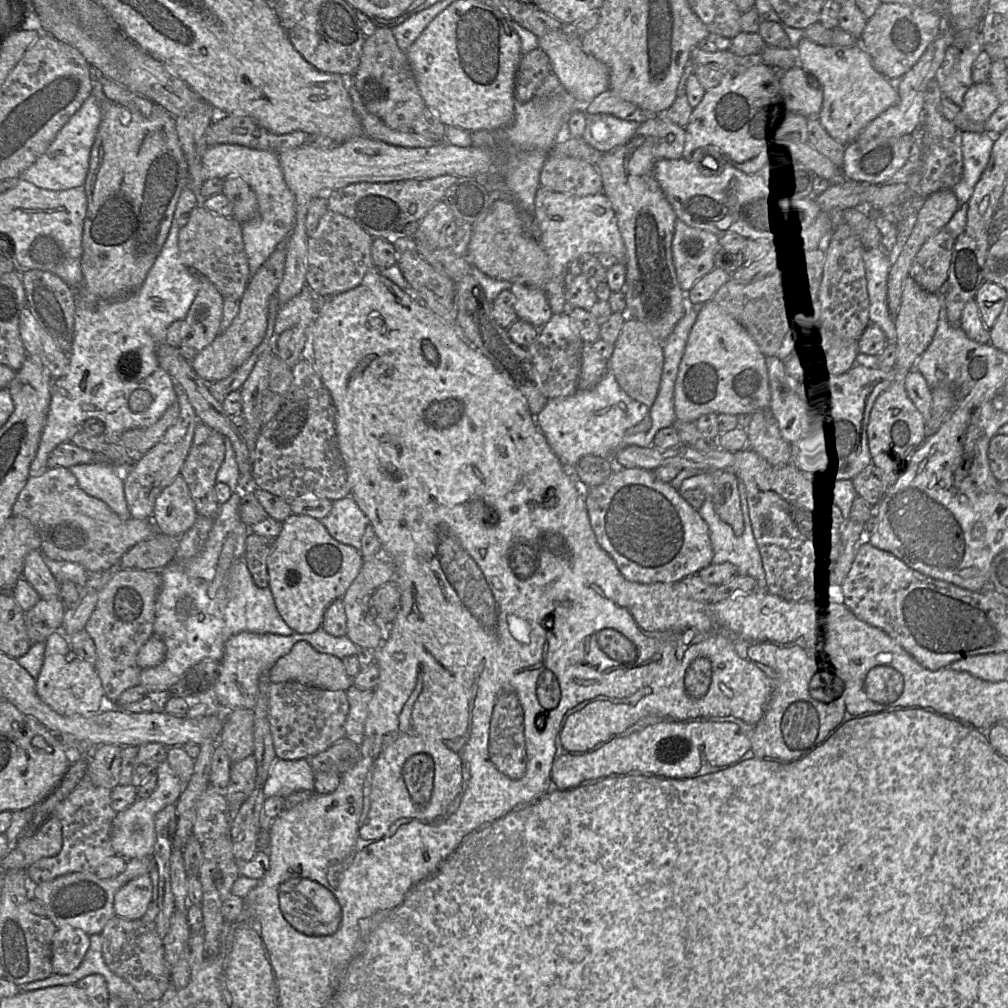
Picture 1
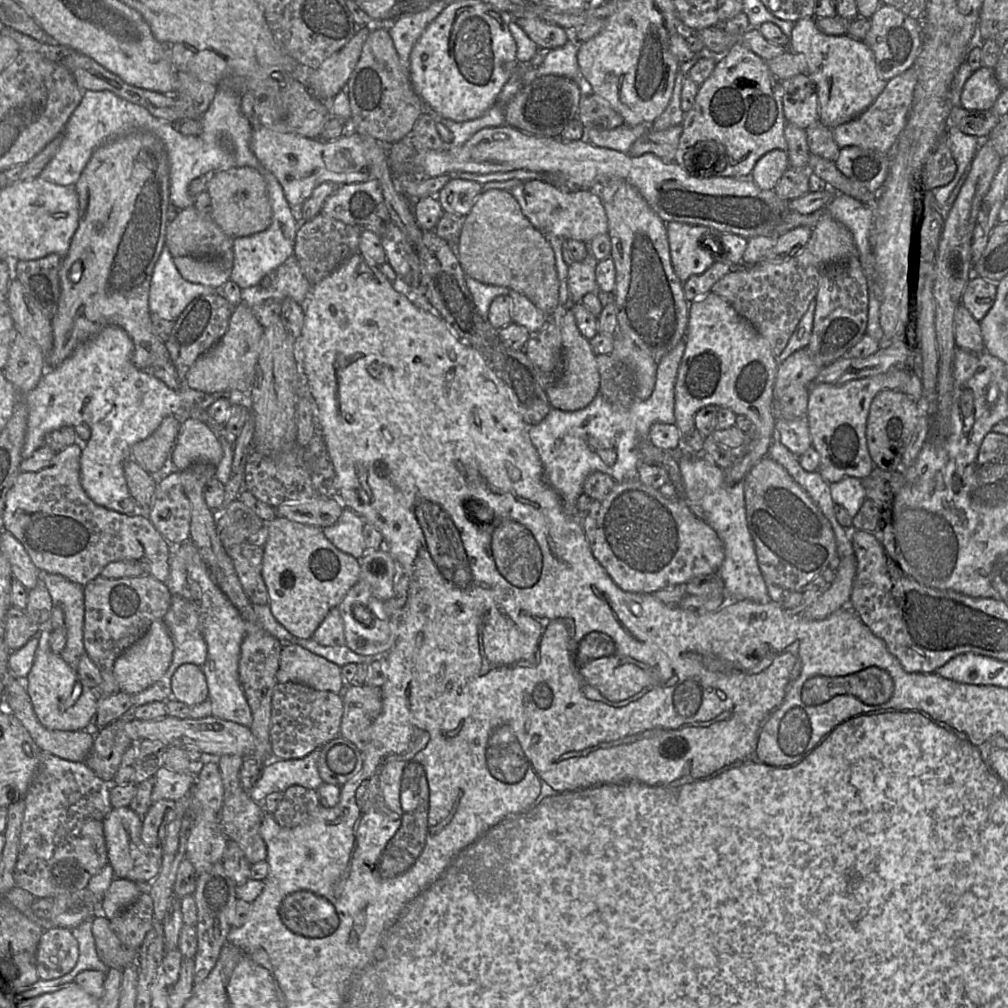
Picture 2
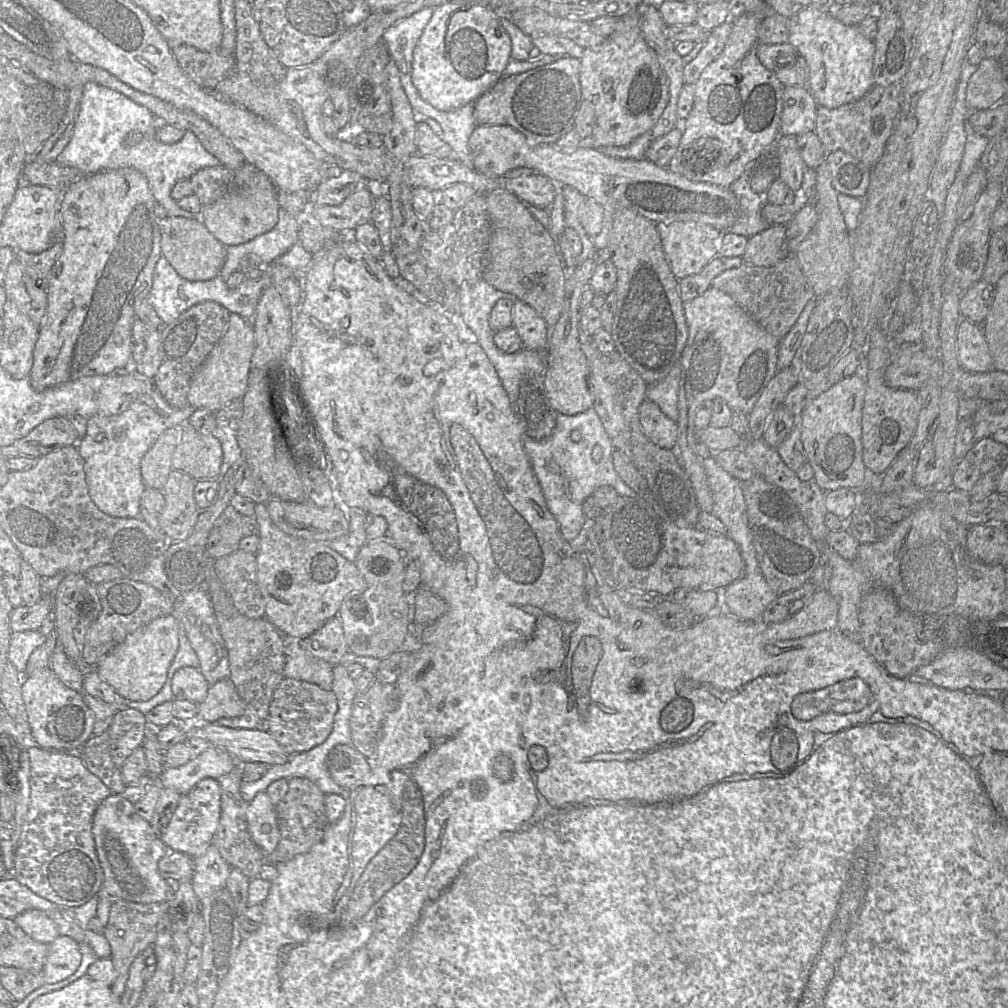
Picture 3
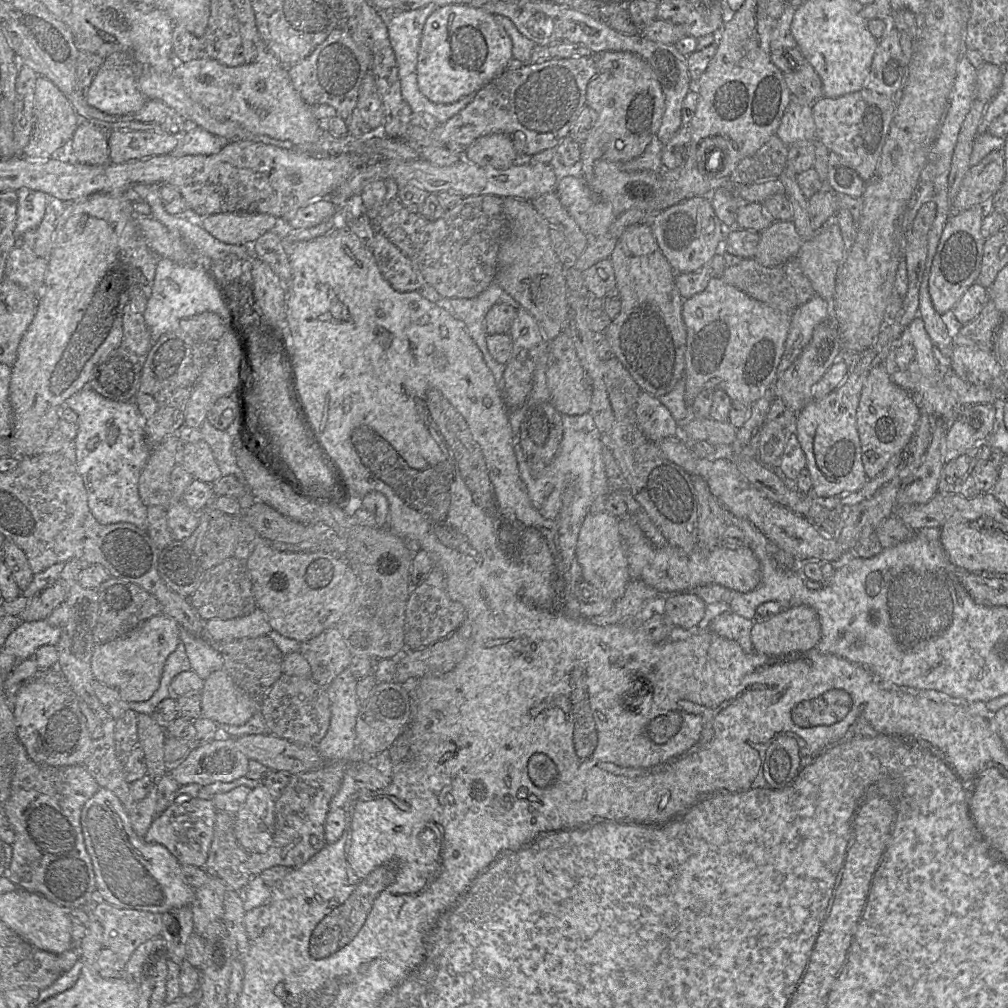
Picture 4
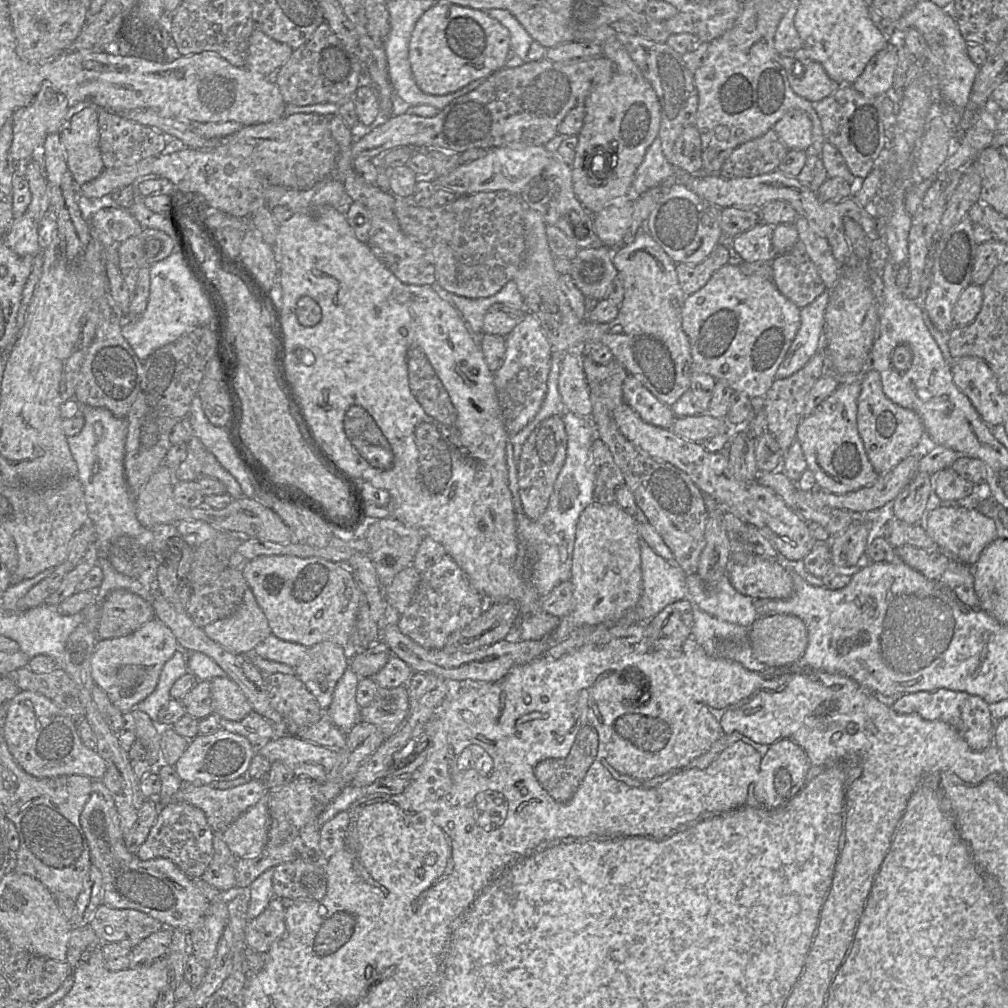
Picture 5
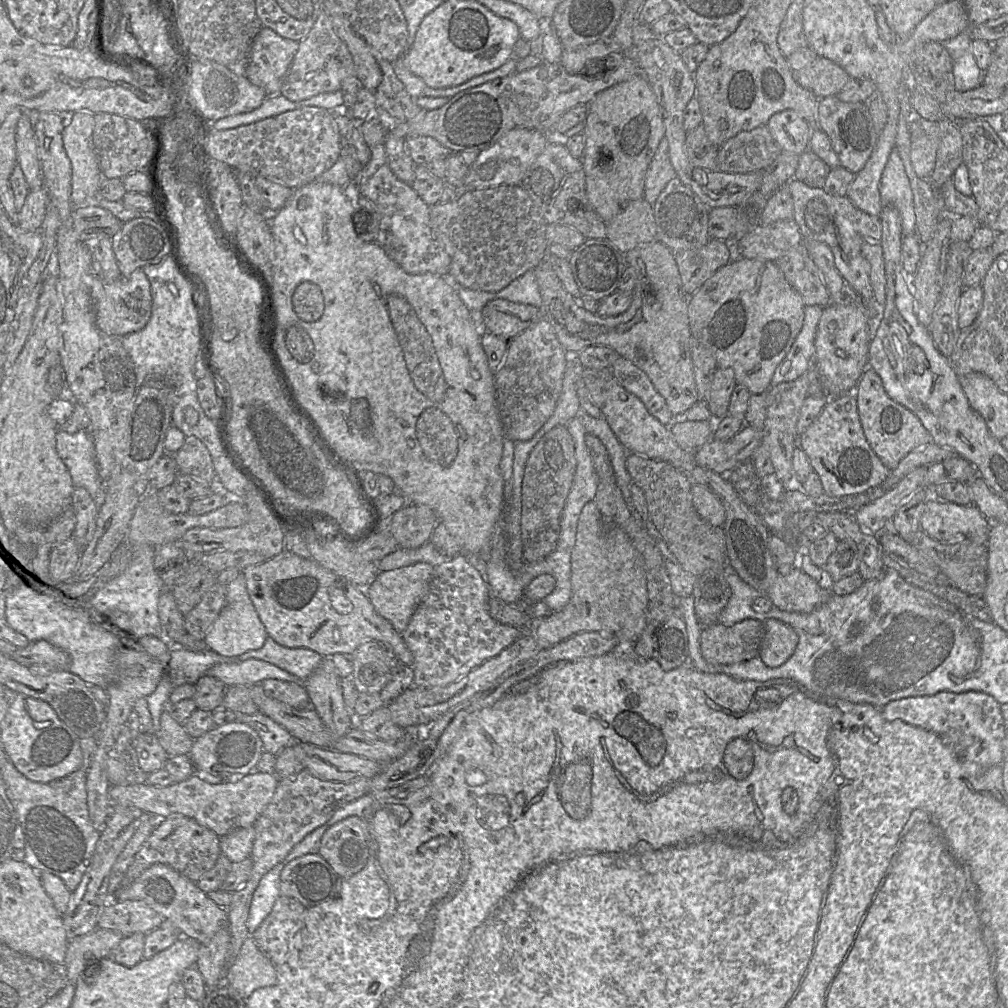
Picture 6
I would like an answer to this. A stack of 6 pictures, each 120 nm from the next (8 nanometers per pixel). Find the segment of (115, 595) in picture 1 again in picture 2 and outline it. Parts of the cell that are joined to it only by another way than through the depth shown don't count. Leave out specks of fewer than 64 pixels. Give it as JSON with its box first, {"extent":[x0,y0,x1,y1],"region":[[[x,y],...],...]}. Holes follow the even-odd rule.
{"extent":[83,574,171,696],"region":[[[148,574],[124,578],[98,576],[84,586],[83,642],[86,653],[101,674],[101,683],[96,690],[99,696],[120,692],[114,676],[116,659],[132,646],[155,620],[164,617],[170,607],[171,597],[166,583]]]}

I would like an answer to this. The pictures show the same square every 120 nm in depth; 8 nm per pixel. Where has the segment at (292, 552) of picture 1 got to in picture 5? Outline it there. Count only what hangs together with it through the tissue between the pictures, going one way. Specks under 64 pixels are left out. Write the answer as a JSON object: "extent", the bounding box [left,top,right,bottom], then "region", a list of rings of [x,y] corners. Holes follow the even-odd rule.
{"extent":[242,555,360,648],"region":[[[270,555],[248,561],[242,573],[273,635],[307,648],[324,641],[347,648],[356,628],[360,591],[344,564],[321,557]]]}

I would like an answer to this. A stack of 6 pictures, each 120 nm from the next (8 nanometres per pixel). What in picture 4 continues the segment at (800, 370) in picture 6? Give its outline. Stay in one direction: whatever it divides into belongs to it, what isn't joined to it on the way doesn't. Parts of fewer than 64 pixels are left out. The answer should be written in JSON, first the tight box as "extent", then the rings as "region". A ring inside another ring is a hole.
{"extent":[777,294,831,377],"region":[[[817,294],[794,310],[784,353],[777,368],[777,377],[800,355],[811,340],[815,327],[828,320],[830,316],[831,302]]]}

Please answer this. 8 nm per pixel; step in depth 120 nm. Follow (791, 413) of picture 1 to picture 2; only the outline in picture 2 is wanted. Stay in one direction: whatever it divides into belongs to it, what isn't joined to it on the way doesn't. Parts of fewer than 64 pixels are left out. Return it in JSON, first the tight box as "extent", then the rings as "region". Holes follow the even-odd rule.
{"extent":[774,415,812,457],"region":[[[805,415],[793,420],[775,417],[774,429],[779,434],[780,443],[796,457],[812,446]]]}

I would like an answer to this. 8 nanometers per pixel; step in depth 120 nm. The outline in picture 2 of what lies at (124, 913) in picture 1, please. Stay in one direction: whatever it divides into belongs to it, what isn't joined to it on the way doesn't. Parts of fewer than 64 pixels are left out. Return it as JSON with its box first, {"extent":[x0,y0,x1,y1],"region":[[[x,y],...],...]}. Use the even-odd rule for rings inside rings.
{"extent":[102,877,142,921],"region":[[[116,877],[102,900],[102,914],[111,921],[132,905],[142,892],[136,882],[128,878]]]}

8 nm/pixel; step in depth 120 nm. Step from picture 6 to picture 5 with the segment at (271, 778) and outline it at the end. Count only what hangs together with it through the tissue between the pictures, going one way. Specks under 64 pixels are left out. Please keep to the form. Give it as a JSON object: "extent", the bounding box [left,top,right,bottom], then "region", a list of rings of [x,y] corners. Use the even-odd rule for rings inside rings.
{"extent":[171,779,267,833],"region":[[[249,779],[245,784],[220,790],[206,784],[184,784],[171,799],[171,802],[185,802],[201,809],[213,833],[223,833],[248,808],[267,797],[266,781]]]}

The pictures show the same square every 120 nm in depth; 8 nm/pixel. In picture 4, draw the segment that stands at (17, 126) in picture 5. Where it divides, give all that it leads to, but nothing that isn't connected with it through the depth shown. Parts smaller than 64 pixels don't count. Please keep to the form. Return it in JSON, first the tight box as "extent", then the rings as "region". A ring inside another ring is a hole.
{"extent":[20,75,79,159],"region":[[[40,75],[35,84],[34,116],[35,123],[30,141],[20,155],[27,159],[48,159],[55,156],[60,146],[70,142],[79,124],[79,116],[67,97],[52,81]]]}

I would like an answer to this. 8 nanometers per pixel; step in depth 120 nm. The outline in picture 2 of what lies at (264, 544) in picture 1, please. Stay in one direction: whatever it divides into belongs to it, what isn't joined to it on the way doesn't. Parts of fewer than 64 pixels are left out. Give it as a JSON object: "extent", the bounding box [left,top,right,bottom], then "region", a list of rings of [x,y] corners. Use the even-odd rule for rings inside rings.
{"extent":[228,543,268,604],"region":[[[239,543],[228,549],[244,593],[252,604],[268,604],[268,590],[262,577],[263,547]]]}

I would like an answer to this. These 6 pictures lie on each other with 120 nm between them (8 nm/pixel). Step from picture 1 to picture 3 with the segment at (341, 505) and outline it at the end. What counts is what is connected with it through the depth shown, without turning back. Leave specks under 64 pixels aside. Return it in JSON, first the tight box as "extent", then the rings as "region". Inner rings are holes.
{"extent":[327,508,367,562],"region":[[[351,508],[348,533],[335,540],[327,542],[327,546],[348,561],[355,562],[359,550],[367,542],[366,513],[359,508]]]}

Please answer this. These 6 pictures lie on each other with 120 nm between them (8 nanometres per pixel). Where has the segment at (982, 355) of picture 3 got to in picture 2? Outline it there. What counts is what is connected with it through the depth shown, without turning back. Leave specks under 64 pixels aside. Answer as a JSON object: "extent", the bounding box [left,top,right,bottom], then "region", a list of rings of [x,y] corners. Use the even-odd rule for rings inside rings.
{"extent":[954,305,985,353],"region":[[[960,305],[954,317],[957,348],[981,353],[985,351],[980,322],[963,305]]]}

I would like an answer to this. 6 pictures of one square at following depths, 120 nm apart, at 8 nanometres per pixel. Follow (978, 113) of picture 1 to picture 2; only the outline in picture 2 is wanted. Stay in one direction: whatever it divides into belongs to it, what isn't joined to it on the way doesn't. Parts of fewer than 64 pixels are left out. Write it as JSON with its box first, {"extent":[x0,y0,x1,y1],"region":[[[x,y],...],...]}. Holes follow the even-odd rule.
{"extent":[961,66,1002,110],"region":[[[982,66],[965,82],[961,106],[968,110],[990,110],[1002,91],[995,70]]]}

